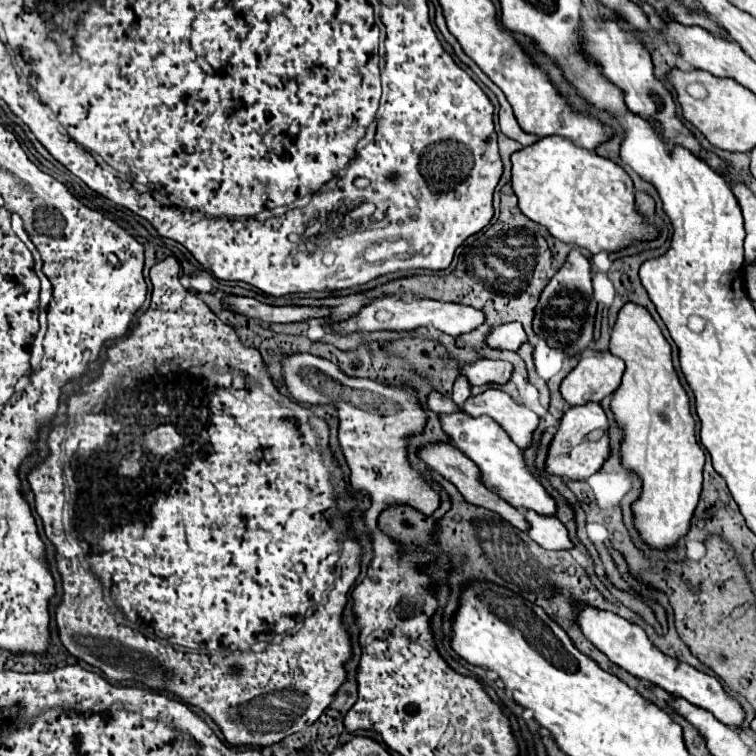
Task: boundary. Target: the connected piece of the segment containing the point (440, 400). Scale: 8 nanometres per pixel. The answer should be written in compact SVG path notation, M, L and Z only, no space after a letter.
M432 392L432 394L428 396L426 406L437 414L450 414L460 410L450 398L442 396L440 392Z

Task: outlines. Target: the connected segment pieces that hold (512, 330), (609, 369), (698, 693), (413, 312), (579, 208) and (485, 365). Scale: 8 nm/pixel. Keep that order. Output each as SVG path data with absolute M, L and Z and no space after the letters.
M510 322L496 326L488 338L486 338L490 348L500 348L500 350L518 350L526 342L526 332L520 322Z
M608 350L600 352L600 356L582 356L578 366L562 380L562 386L560 386L562 398L572 406L600 402L620 386L622 374L624 374L624 360L612 356Z
M582 606L580 616L578 616L578 626L584 632L584 636L598 650L602 650L610 658L610 662L618 664L620 668L624 668L632 676L636 676L640 680L646 680L646 682L650 682L650 684L666 690L668 694L672 694L676 698L684 698L690 704L712 712L716 716L716 720L720 720L726 726L742 728L746 712L744 712L742 704L738 700L734 700L722 688L720 680L716 676L704 674L704 672L688 666L684 662L678 662L678 660L662 654L654 644L650 644L646 632L640 626L636 626L636 624L632 624L632 622L628 622L628 620L612 614L612 612L604 612L604 610L590 608L590 606Z
M384 296L384 298L374 300L370 306L360 308L360 312L354 318L334 324L334 330L338 334L352 334L352 332L360 332L360 330L362 332L374 332L374 330L410 332L410 330L416 330L418 326L428 326L428 328L436 328L450 336L462 336L466 332L472 332L480 324L484 324L484 320L486 320L484 312L470 308L470 306L462 306L462 304L450 304L450 302L438 302L438 300L402 302L402 300L396 300L394 296Z
M546 136L536 144L514 152L512 156L512 188L518 196L518 206L524 216L548 228L548 232L560 242L574 244L578 248L586 248L590 254L604 252L620 252L628 248L632 242L650 242L660 236L660 230L642 216L634 206L634 186L630 176L612 160L598 156L596 152L588 152L582 146L576 146L568 138L562 136Z
M480 358L476 364L464 364L462 372L468 376L472 386L484 386L484 384L506 384L512 376L514 366L510 362L502 360L488 360Z

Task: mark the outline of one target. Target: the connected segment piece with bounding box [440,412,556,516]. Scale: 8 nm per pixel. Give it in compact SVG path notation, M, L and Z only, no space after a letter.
M460 412L452 416L440 416L440 420L442 420L444 432L452 438L454 446L480 468L484 476L484 484L488 484L500 496L504 496L508 504L512 504L518 510L522 508L534 510L540 516L556 516L556 500L544 490L540 480L528 470L520 448L516 448L512 438L492 418L488 416L472 418Z

